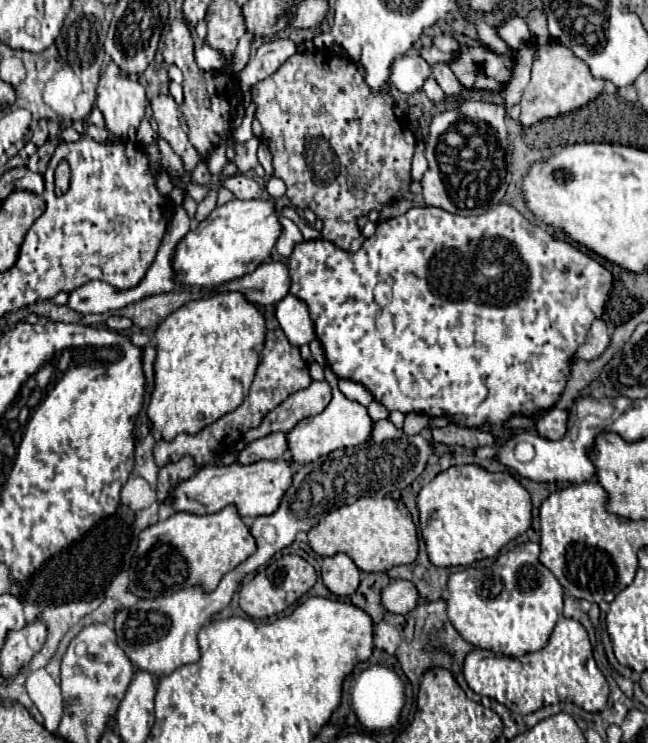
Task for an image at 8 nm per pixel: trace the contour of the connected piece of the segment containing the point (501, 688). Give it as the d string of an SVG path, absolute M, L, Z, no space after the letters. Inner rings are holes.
M559 619L549 645L537 653L505 657L487 649L475 649L467 655L463 673L475 693L493 697L519 715L529 715L561 701L571 701L585 711L603 711L609 699L609 685L595 665L587 631L575 619Z

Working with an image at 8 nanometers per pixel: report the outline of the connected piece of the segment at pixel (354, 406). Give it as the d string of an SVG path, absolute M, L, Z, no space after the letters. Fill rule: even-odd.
M329 365L325 367L325 379L327 379L327 383L329 383L331 389L333 389L333 399L331 399L331 403L327 405L327 409L323 409L323 413L319 413L319 415L315 415L315 417L307 417L307 419L299 421L299 423L287 433L289 455L291 455L291 461L295 461L295 463L315 461L315 459L319 459L319 457L323 457L323 455L327 455L327 453L331 453L331 451L361 445L363 441L367 441L367 439L371 437L373 419L369 417L367 407L363 407L363 405L357 403L357 401L347 399L347 397L339 391L339 387L337 387L339 377L335 377L335 373L331 373L331 367L329 367Z

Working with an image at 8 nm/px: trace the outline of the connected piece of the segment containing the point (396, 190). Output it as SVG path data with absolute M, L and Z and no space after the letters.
M331 49L291 55L279 71L253 87L253 97L257 101L255 117L263 127L261 139L273 155L275 177L285 181L285 195L295 207L309 207L323 221L323 239L345 251L357 251L365 241L357 229L357 217L381 211L393 201L415 199L409 189L415 137L409 129L407 113L391 93L371 93L359 67L347 57Z

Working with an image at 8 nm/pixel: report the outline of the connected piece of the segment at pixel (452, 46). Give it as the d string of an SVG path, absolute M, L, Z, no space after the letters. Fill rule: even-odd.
M441 35L433 39L433 46L445 53L453 53L457 49L457 41L450 35Z

